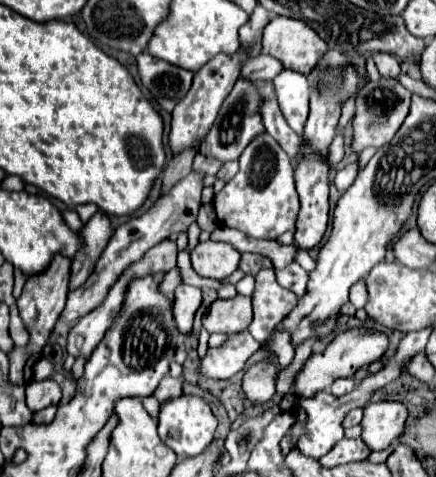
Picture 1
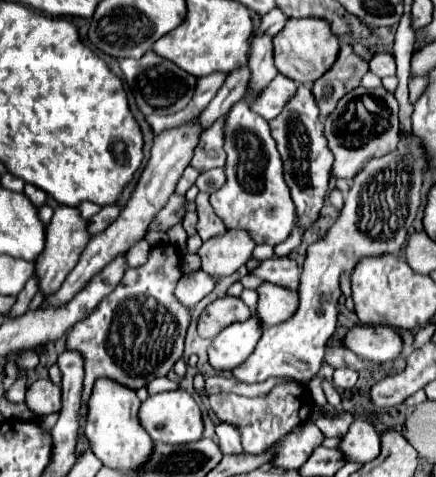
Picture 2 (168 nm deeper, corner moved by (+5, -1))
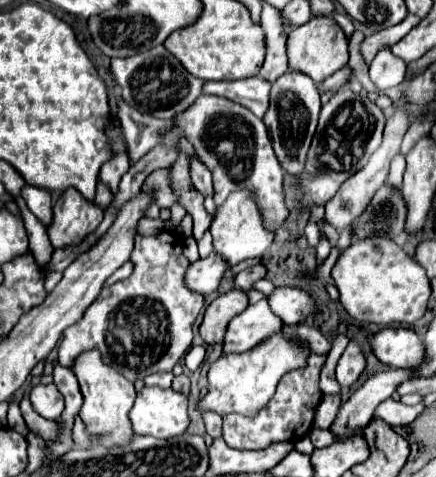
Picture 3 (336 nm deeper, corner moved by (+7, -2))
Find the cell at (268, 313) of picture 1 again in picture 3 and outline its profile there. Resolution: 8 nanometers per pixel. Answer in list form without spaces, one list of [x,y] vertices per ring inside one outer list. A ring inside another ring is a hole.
[[[278,286],[270,296],[268,304],[272,312],[286,324],[298,324],[304,322],[310,314],[314,314],[314,302],[312,298],[300,290],[300,288],[290,288],[290,286]]]

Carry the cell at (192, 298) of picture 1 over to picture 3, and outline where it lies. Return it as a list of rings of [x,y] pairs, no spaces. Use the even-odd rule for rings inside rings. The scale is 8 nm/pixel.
[[[212,252],[208,258],[200,258],[198,262],[192,262],[192,264],[188,266],[186,286],[188,286],[194,294],[210,296],[212,292],[218,290],[220,280],[222,280],[226,268],[228,268],[226,262],[224,262],[216,252]]]

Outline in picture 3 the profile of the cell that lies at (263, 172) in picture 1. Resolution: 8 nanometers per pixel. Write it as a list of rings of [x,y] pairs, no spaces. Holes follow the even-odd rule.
[[[202,94],[196,98],[196,106],[190,106],[184,114],[176,118],[178,128],[194,144],[196,156],[212,170],[214,176],[214,204],[222,206],[226,196],[234,190],[248,190],[256,202],[264,226],[276,232],[288,218],[288,208],[284,200],[284,170],[278,164],[268,130],[260,118],[256,118],[248,108],[220,96]]]

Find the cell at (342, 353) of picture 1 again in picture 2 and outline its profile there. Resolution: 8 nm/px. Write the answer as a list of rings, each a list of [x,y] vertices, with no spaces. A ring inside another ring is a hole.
[[[358,325],[348,331],[344,345],[368,361],[390,363],[400,355],[404,341],[398,331],[386,325]]]

